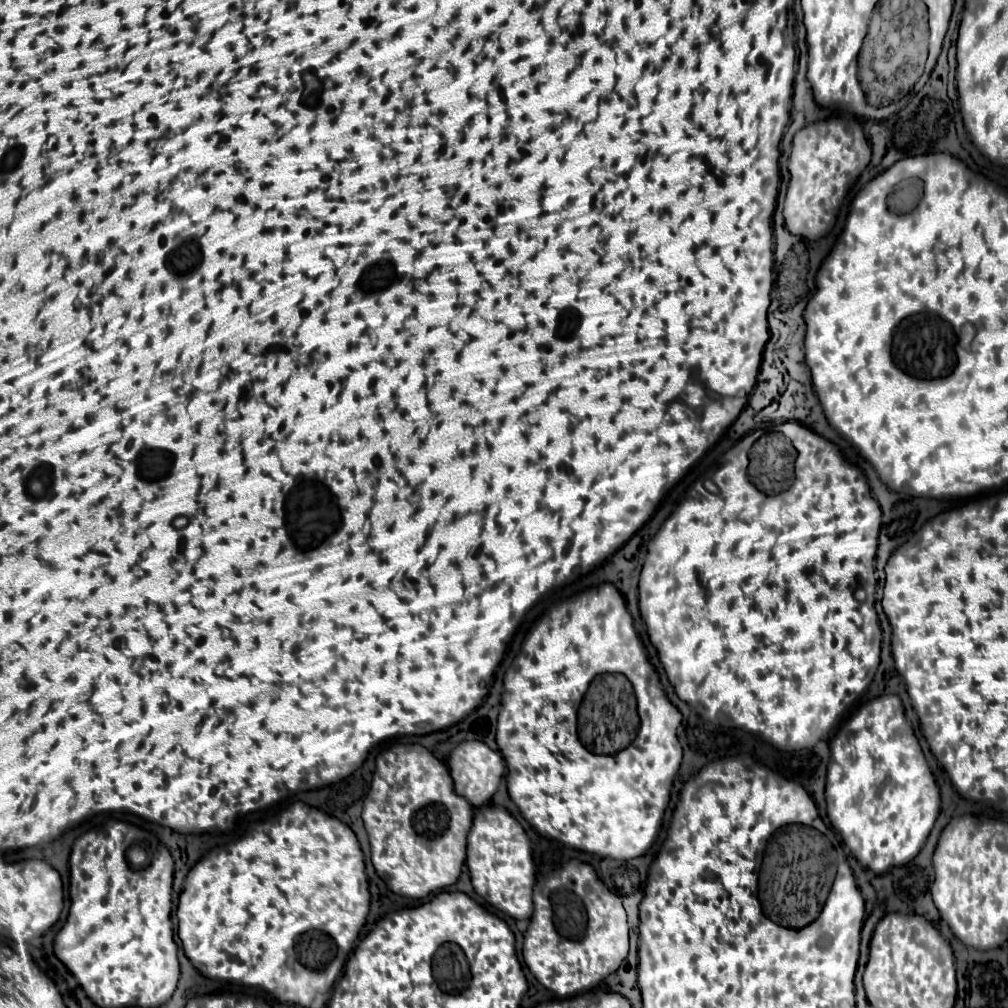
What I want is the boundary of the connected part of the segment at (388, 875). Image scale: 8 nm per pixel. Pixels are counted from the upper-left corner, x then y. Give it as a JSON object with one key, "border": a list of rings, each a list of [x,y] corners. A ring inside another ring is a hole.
{"border":[[[395,744],[377,756],[377,770],[373,774],[371,790],[363,804],[363,822],[371,842],[371,862],[379,878],[391,892],[407,898],[427,898],[431,892],[447,888],[457,882],[467,850],[467,834],[473,820],[471,804],[453,790],[451,774],[421,744]]]}

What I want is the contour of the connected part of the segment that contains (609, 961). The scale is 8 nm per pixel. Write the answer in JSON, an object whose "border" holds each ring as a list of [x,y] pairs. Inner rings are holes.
{"border":[[[571,860],[561,870],[553,872],[553,874],[538,876],[535,892],[533,892],[533,904],[535,904],[535,912],[533,912],[531,924],[525,932],[523,958],[525,958],[525,964],[529,966],[529,970],[533,972],[533,976],[545,988],[555,992],[557,996],[565,998],[565,996],[571,996],[571,994],[581,992],[581,990],[597,988],[599,982],[603,978],[607,978],[609,974],[613,974],[621,966],[621,962],[627,958],[627,952],[629,952],[629,926],[627,926],[627,914],[623,910],[621,898],[611,894],[597,880],[597,876],[595,876],[595,872],[589,864],[579,864],[577,860]],[[555,890],[567,890],[567,892],[579,896],[581,902],[583,902],[585,912],[559,910],[559,906],[555,906],[555,902],[551,900],[551,894]]]}

